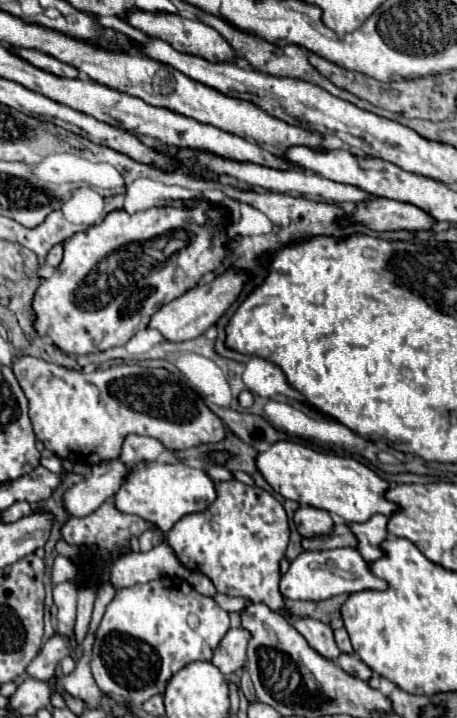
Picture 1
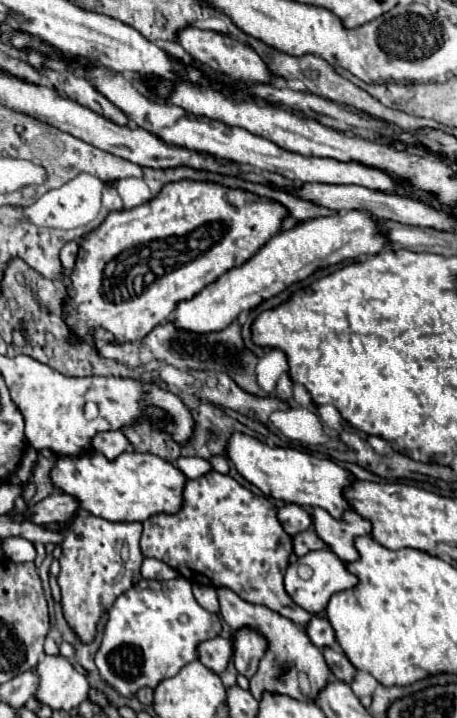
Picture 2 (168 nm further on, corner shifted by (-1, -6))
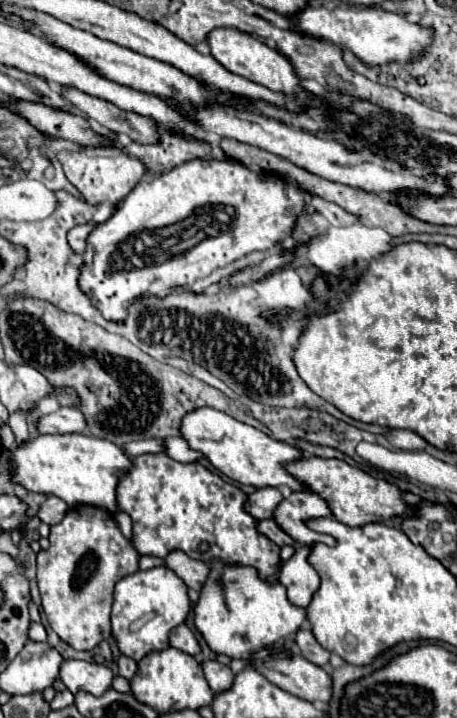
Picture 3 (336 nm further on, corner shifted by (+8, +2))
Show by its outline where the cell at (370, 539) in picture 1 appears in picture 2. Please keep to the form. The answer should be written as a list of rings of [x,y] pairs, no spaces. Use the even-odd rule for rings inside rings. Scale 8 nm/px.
[[[315,507],[311,513],[313,519],[313,531],[329,551],[333,551],[341,561],[355,561],[359,557],[353,539],[359,535],[369,535],[369,521],[363,517],[357,517],[351,509],[343,513],[341,519],[333,519],[325,509]]]

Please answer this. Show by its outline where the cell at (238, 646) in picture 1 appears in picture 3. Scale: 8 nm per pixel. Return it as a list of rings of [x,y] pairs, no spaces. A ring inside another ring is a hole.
[[[178,625],[172,633],[170,633],[170,645],[174,649],[180,649],[188,655],[198,655],[202,649],[200,649],[200,643],[196,639],[196,633],[188,627],[188,625]]]

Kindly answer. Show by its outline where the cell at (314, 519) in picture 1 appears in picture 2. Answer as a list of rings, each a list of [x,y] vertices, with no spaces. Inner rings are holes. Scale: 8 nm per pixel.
[[[287,503],[281,509],[277,509],[277,519],[283,525],[283,529],[289,535],[297,535],[305,529],[311,527],[311,515],[307,509],[295,505],[295,503]]]

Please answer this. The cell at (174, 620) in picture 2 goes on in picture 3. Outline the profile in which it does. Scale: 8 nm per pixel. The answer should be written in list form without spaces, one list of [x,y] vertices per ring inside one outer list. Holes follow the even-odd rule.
[[[154,567],[148,571],[136,571],[116,583],[112,603],[112,637],[116,639],[118,651],[134,661],[144,659],[148,653],[164,651],[170,647],[170,633],[182,625],[192,609],[188,587],[172,569]]]

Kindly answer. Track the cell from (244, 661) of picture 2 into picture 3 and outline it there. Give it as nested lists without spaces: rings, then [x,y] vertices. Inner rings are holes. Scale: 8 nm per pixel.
[[[214,563],[212,567],[214,569],[210,573],[210,579],[208,583],[204,583],[204,589],[200,591],[200,601],[194,607],[194,613],[196,613],[194,623],[216,655],[226,655],[230,659],[246,659],[258,653],[260,649],[280,643],[286,637],[294,637],[296,629],[302,629],[306,621],[306,609],[292,605],[286,597],[286,589],[280,583],[272,585],[262,581],[256,569],[252,567],[228,567],[224,563],[222,565]]]

